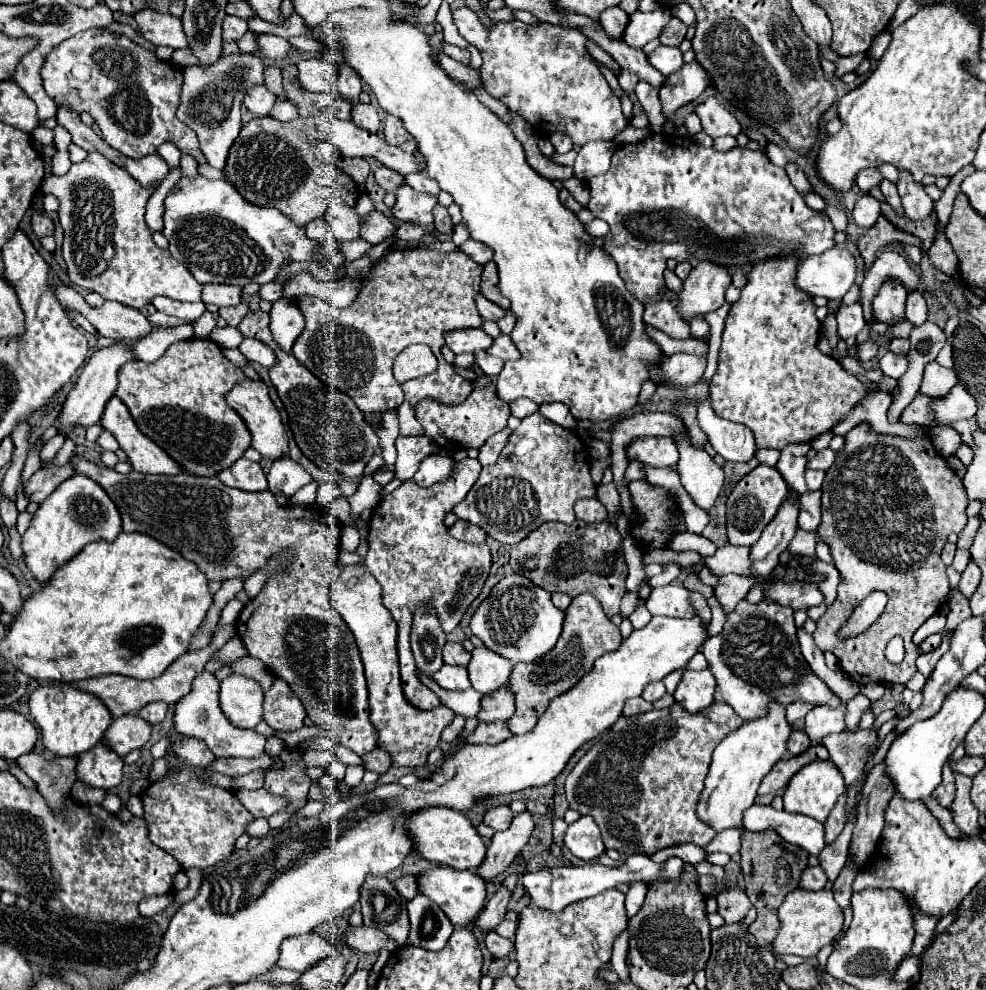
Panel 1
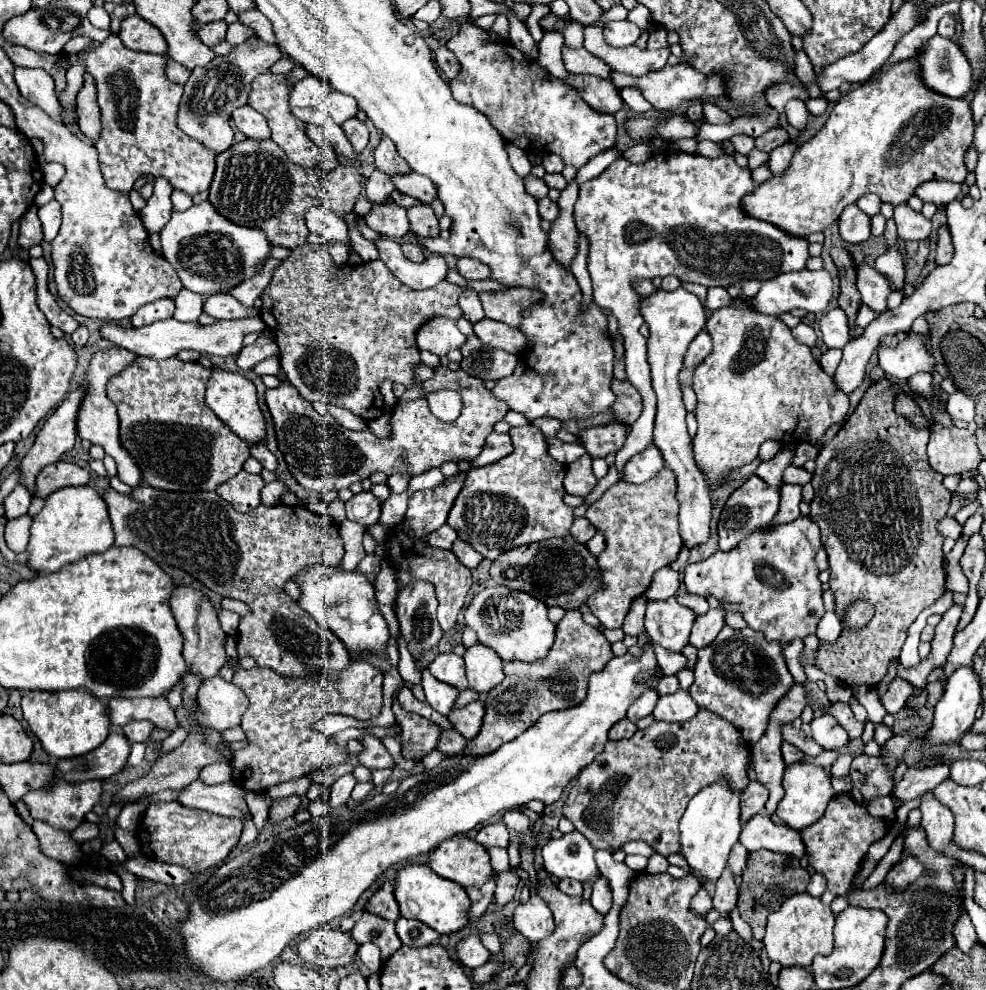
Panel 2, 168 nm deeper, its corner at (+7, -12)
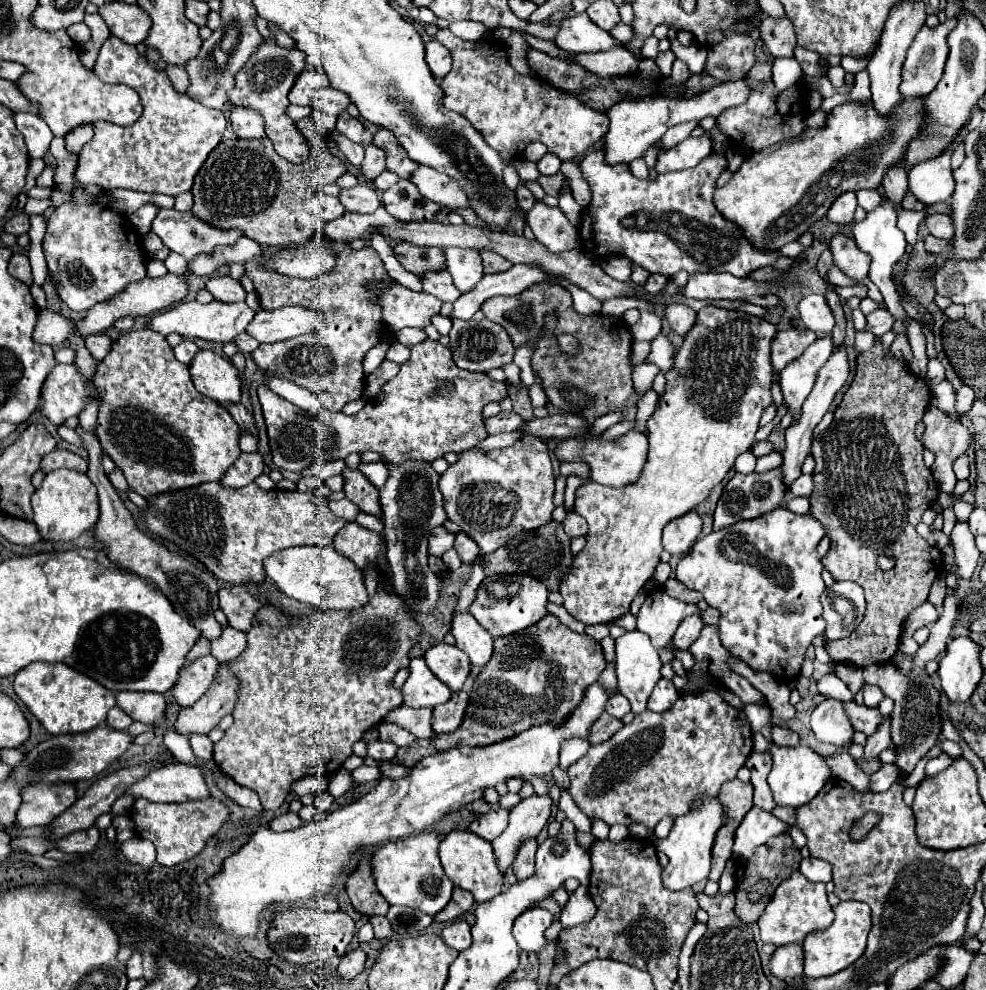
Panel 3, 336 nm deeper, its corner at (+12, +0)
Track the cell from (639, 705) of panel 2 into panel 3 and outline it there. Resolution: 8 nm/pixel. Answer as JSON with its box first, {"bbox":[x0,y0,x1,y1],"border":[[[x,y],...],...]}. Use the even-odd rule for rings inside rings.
{"bbox":[607,693,631,719],"border":[[[619,693],[607,703],[607,713],[613,715],[613,717],[617,717],[617,719],[621,719],[623,715],[627,715],[629,711],[631,711],[631,703],[627,703],[627,697],[623,697]]]}

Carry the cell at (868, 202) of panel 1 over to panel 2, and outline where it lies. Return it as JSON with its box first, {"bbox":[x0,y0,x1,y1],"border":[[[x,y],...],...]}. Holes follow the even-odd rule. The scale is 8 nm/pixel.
{"bbox":[838,205,870,243],"border":[[[856,205],[846,207],[838,219],[838,233],[846,243],[862,243],[870,237],[870,217]]]}

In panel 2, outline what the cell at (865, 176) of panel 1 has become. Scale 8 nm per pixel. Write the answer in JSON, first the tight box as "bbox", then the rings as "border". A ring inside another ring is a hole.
{"bbox":[856,193,880,217],"border":[[[868,193],[864,195],[864,199],[860,199],[860,203],[856,203],[868,217],[874,217],[880,213],[880,199],[876,199],[876,195]]]}

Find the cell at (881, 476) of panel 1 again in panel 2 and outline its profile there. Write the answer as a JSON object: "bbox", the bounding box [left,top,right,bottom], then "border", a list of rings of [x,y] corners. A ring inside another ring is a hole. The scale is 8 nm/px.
{"bbox":[810,377,952,687],"border":[[[886,377],[872,383],[834,439],[822,443],[810,481],[816,491],[816,497],[810,503],[810,519],[818,523],[822,545],[828,553],[830,591],[836,597],[836,611],[848,607],[848,603],[856,599],[870,601],[876,607],[876,615],[864,631],[842,631],[834,645],[822,643],[816,653],[818,669],[834,675],[846,685],[866,683],[868,687],[876,687],[888,673],[890,661],[898,659],[908,627],[946,591],[942,555],[944,537],[936,531],[936,523],[948,513],[952,493],[942,485],[942,475],[928,467],[924,451],[928,429],[914,427],[912,421],[898,415],[894,411],[894,399],[896,391]]]}

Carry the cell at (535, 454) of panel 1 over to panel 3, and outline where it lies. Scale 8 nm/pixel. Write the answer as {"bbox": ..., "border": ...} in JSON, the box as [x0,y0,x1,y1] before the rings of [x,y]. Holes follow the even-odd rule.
{"bbox":[439,435,555,553],"border":[[[525,435],[513,447],[483,453],[469,449],[439,479],[447,517],[461,527],[481,549],[491,553],[523,531],[533,531],[553,517],[555,475],[543,439]]]}

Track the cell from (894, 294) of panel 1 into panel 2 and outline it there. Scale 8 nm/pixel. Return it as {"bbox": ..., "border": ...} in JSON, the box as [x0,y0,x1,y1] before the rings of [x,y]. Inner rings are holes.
{"bbox":[856,263,890,313],"border":[[[858,263],[856,285],[858,285],[860,299],[864,305],[868,305],[870,309],[878,313],[886,311],[886,297],[890,295],[890,285],[888,285],[888,279],[880,271],[876,271],[868,263]]]}

